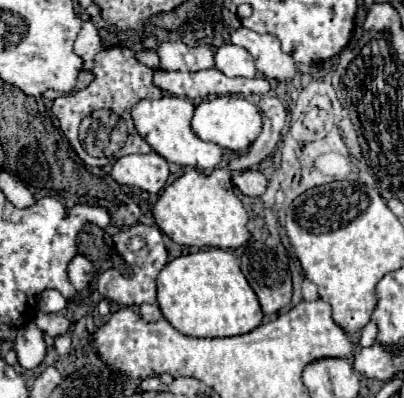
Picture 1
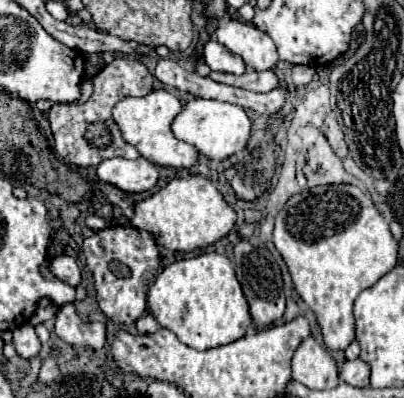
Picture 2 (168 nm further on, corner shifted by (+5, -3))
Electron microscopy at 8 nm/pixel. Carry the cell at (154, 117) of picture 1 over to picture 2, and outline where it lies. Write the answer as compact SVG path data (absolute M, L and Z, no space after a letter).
M159 89L159 91L151 91L145 97L125 97L123 101L115 105L113 119L119 125L123 139L135 145L145 159L149 159L155 165L181 169L181 167L193 167L199 161L199 151L193 145L179 141L171 131L171 123L179 115L181 109L183 105L177 95L165 89Z

